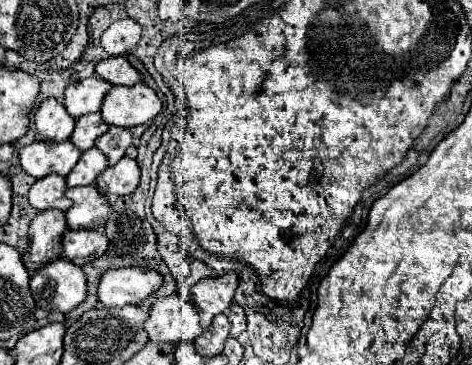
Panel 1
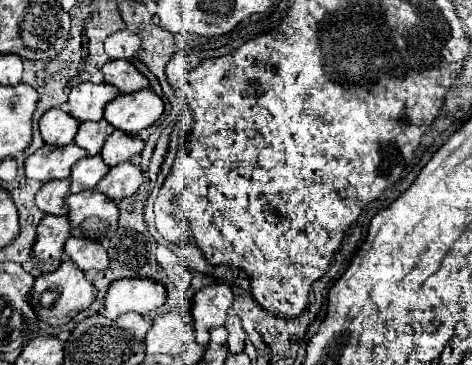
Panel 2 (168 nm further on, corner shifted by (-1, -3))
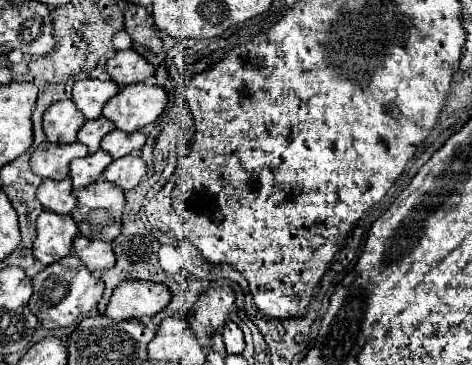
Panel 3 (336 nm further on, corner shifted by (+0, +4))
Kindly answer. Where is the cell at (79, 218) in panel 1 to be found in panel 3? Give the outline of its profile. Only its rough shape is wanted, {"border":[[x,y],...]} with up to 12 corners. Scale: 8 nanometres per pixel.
{"border":[[109,181],[73,191],[87,239],[121,233],[123,191]]}

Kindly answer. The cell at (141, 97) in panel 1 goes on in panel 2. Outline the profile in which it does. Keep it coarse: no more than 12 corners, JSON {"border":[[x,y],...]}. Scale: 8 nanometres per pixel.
{"border":[[150,88],[118,94],[104,120],[122,132],[140,132],[164,112]]}

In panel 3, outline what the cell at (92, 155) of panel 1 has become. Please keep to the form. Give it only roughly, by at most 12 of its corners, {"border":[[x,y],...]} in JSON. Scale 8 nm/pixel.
{"border":[[99,149],[71,161],[73,187],[95,183],[111,161]]}

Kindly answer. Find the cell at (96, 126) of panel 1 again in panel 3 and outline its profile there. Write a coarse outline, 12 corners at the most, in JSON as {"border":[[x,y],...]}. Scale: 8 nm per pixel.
{"border":[[105,117],[85,121],[77,141],[89,153],[99,149],[99,141],[115,125]]}

